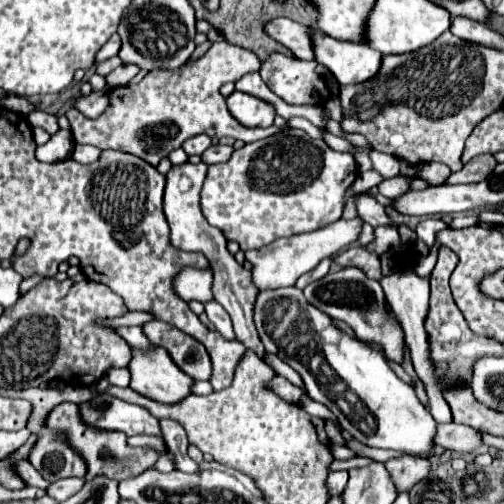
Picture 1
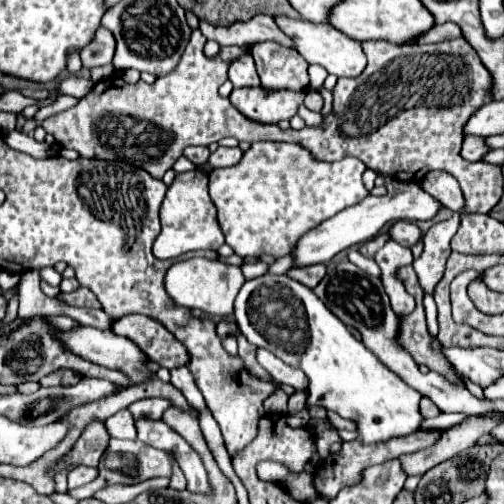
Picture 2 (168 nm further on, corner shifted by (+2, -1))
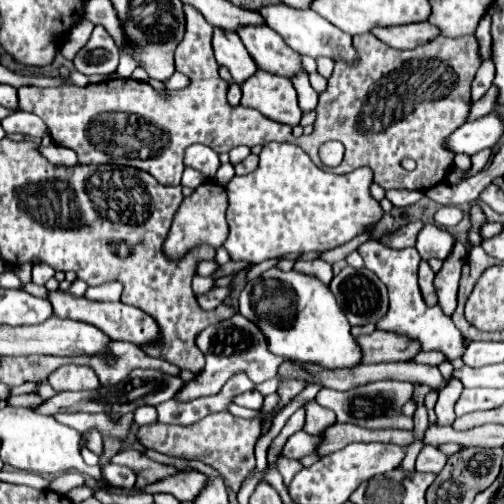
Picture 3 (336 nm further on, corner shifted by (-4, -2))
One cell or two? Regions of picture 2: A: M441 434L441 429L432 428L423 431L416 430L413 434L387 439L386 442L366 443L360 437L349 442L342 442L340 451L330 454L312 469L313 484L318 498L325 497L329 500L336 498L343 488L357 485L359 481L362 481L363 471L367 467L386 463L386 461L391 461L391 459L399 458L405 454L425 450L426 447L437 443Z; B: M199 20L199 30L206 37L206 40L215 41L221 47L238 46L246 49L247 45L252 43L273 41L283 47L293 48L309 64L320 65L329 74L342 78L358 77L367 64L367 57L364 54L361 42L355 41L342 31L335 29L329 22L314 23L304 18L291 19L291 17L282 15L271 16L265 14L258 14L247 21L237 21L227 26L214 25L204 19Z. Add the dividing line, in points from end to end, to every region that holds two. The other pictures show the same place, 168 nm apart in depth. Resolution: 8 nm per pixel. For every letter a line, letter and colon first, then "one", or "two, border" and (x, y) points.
A: one
B: two, border (273, 16), (273, 21), (291, 40), (293, 47)

